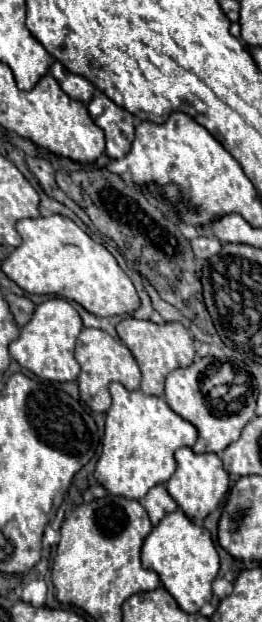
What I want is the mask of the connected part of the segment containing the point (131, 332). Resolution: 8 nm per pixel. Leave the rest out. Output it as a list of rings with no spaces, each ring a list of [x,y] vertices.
[[[125,318],[117,326],[117,334],[123,340],[123,344],[131,350],[133,358],[137,360],[137,364],[141,368],[141,392],[145,392],[145,394],[163,396],[167,374],[175,368],[187,368],[189,364],[193,364],[193,358],[195,358],[193,336],[179,322],[167,322],[167,324],[159,326],[159,324],[153,324],[147,320]]]

